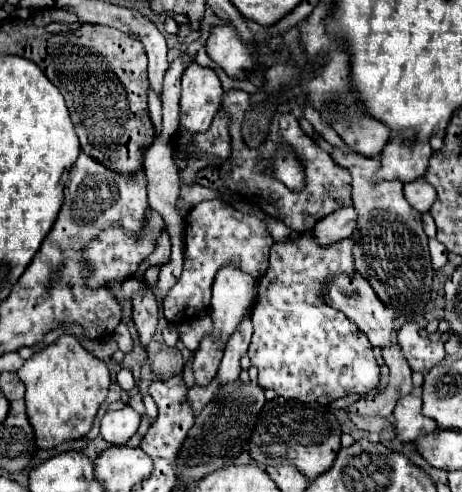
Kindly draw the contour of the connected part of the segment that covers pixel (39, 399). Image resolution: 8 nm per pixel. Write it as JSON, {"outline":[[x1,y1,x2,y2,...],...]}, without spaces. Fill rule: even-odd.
{"outline":[[63,335,55,345,35,353,29,361,25,361,17,375,27,389,27,417,39,449,53,449,65,441,85,437,93,427,99,405,107,399,111,383,107,365,93,353,85,351,71,335]]}

